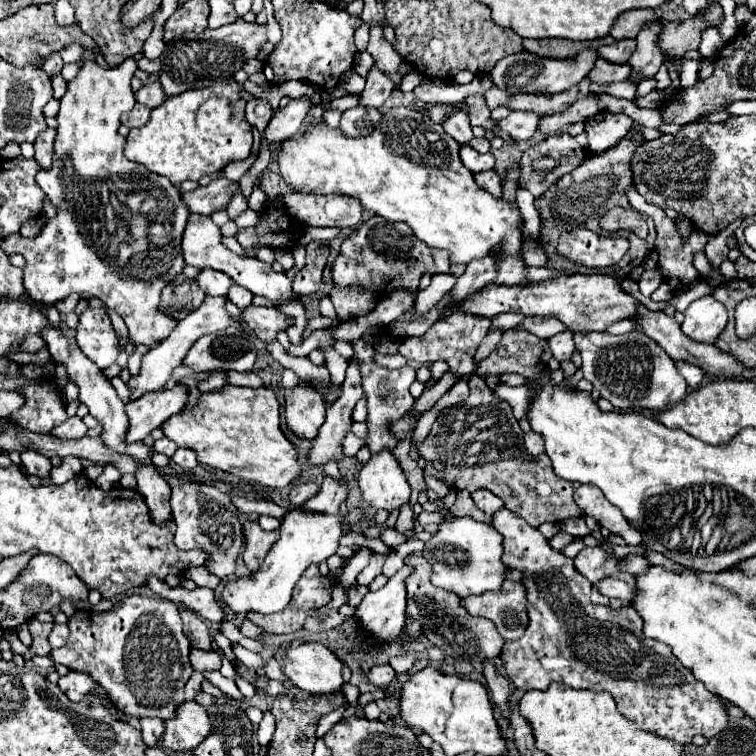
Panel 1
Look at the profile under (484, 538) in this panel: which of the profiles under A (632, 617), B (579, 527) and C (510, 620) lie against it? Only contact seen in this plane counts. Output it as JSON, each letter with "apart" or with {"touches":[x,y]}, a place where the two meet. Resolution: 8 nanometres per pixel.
{"A":{"touches":[502,544]},"B":"apart","C":{"touches":[485,592]}}

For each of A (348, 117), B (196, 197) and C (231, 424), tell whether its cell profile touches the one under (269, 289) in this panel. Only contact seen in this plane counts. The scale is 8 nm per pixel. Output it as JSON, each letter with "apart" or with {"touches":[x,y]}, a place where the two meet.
{"A":"apart","B":{"touches":[200,213]},"C":"apart"}

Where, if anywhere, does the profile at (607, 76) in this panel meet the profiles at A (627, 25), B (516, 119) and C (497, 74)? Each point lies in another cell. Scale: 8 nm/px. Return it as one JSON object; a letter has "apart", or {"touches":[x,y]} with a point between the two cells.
{"A":"apart","B":"apart","C":{"touches":[592,67]}}

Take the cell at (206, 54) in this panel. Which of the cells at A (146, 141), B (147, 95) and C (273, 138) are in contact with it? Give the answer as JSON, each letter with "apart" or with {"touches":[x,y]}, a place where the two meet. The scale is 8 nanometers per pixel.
{"A":{"touches":[200,88]},"B":{"touches":[162,86]},"C":"apart"}

